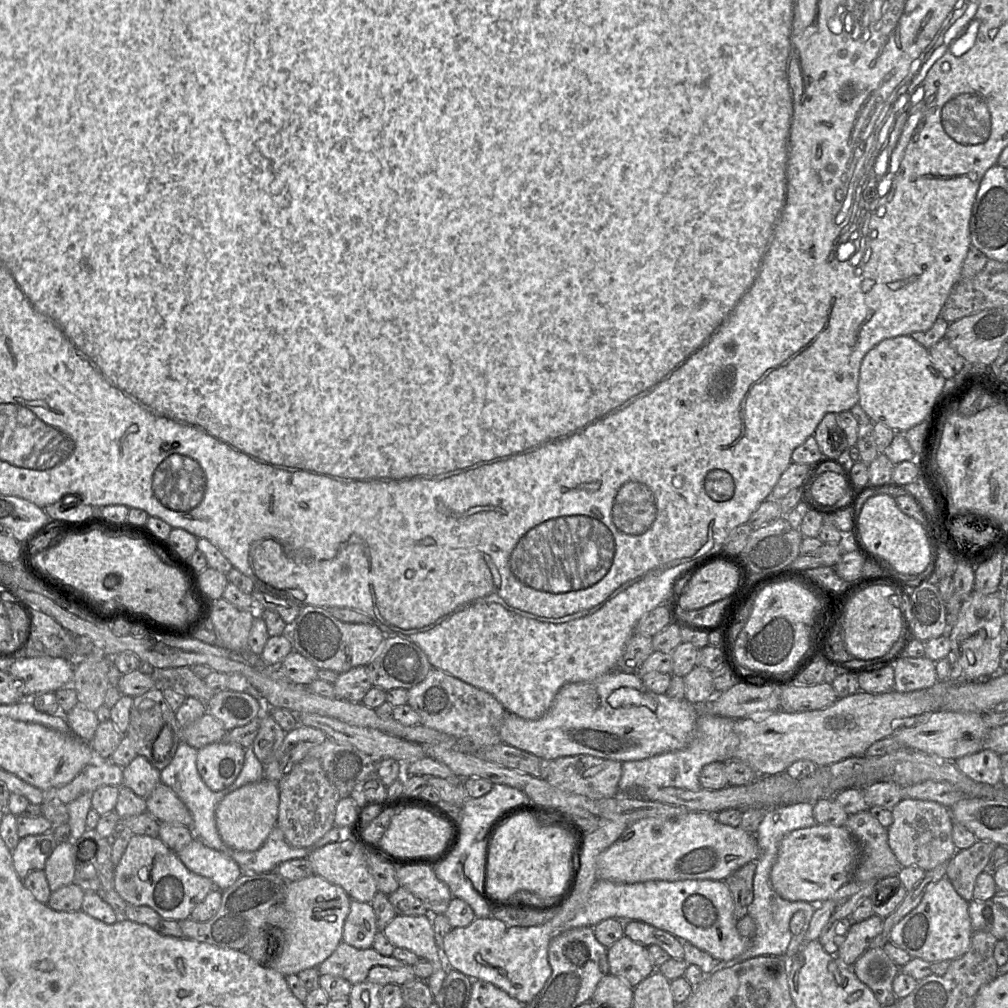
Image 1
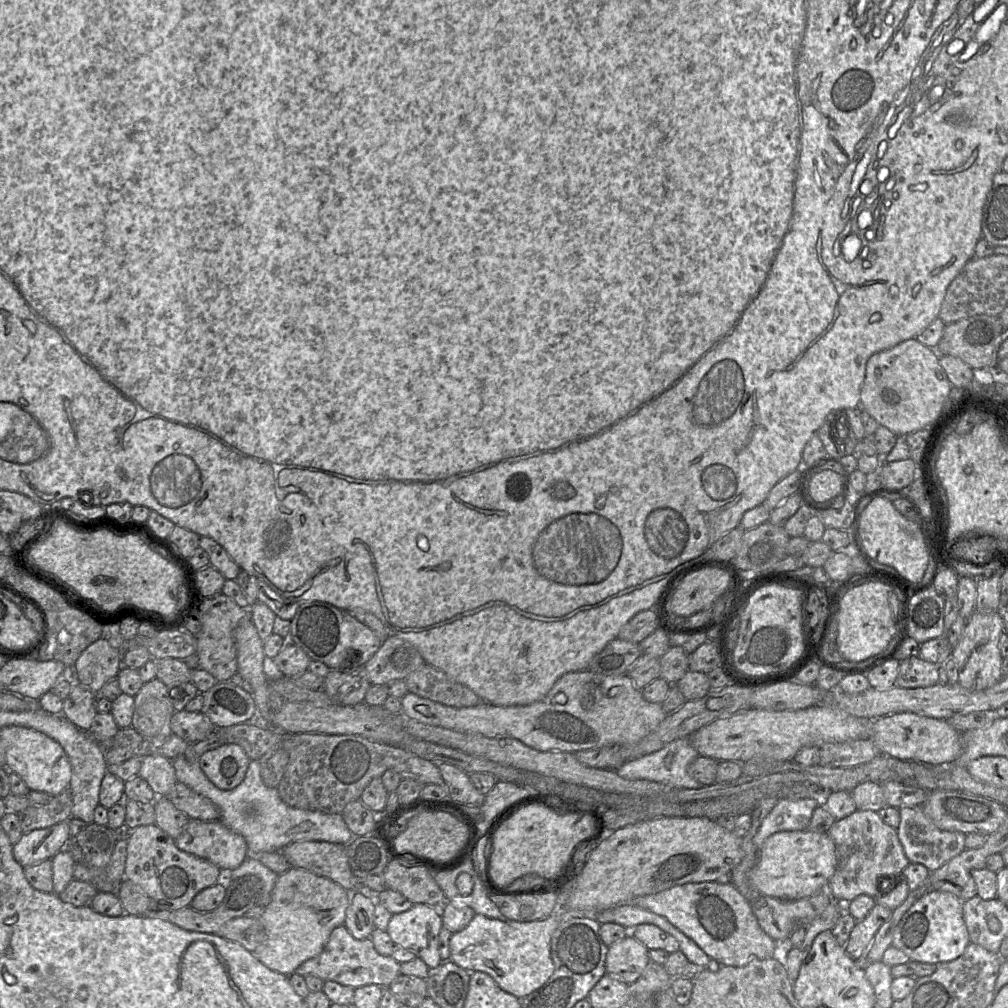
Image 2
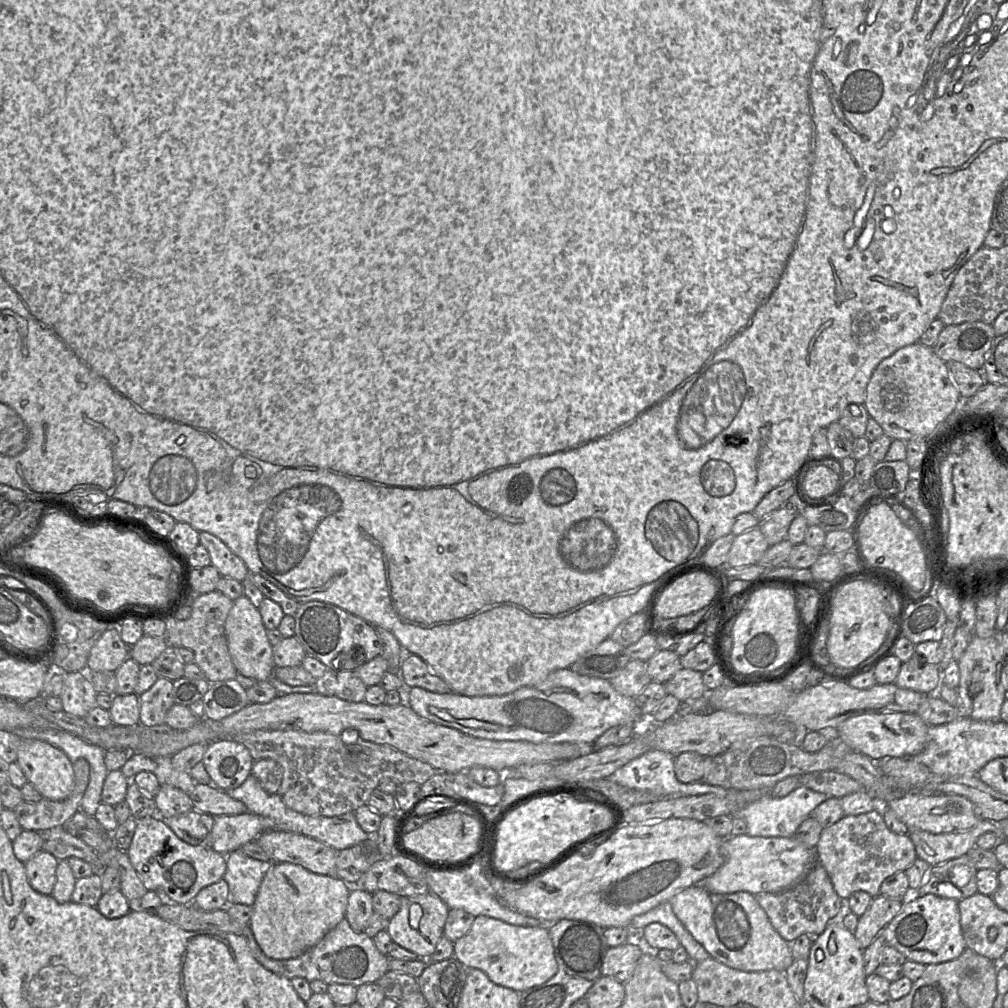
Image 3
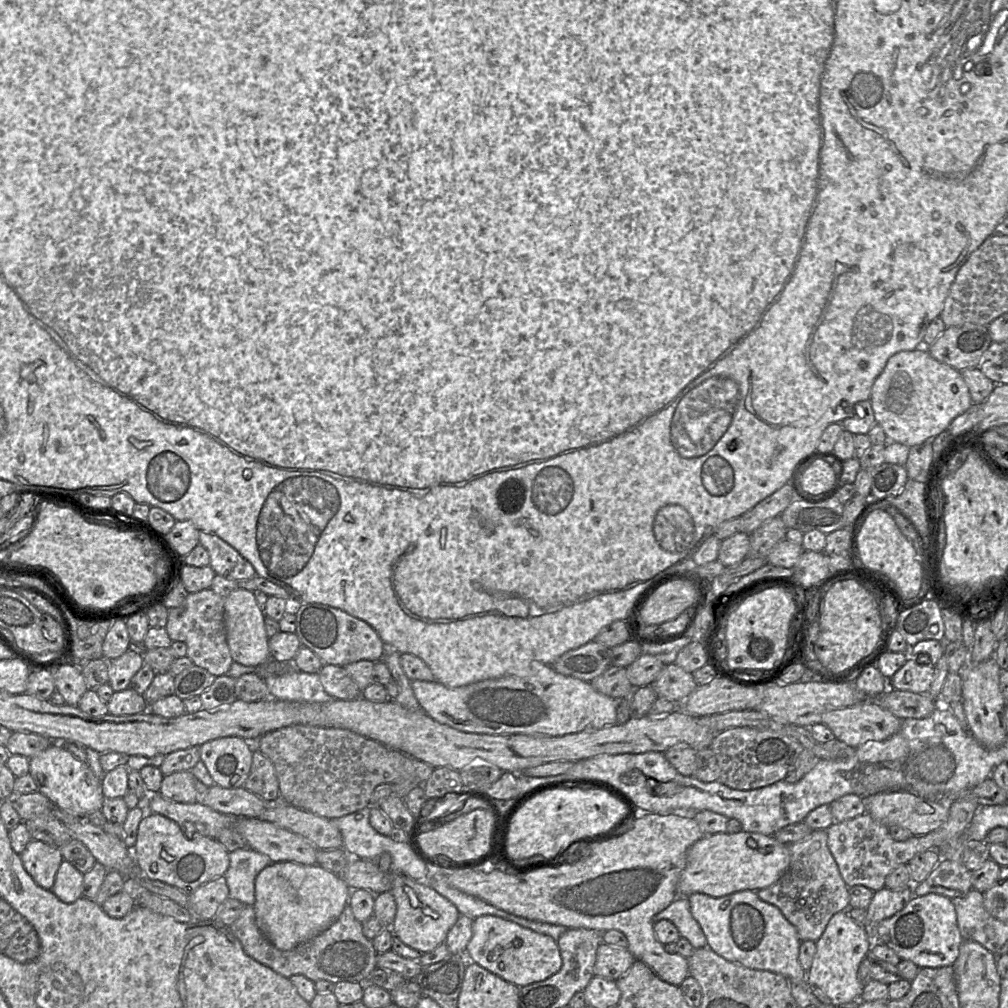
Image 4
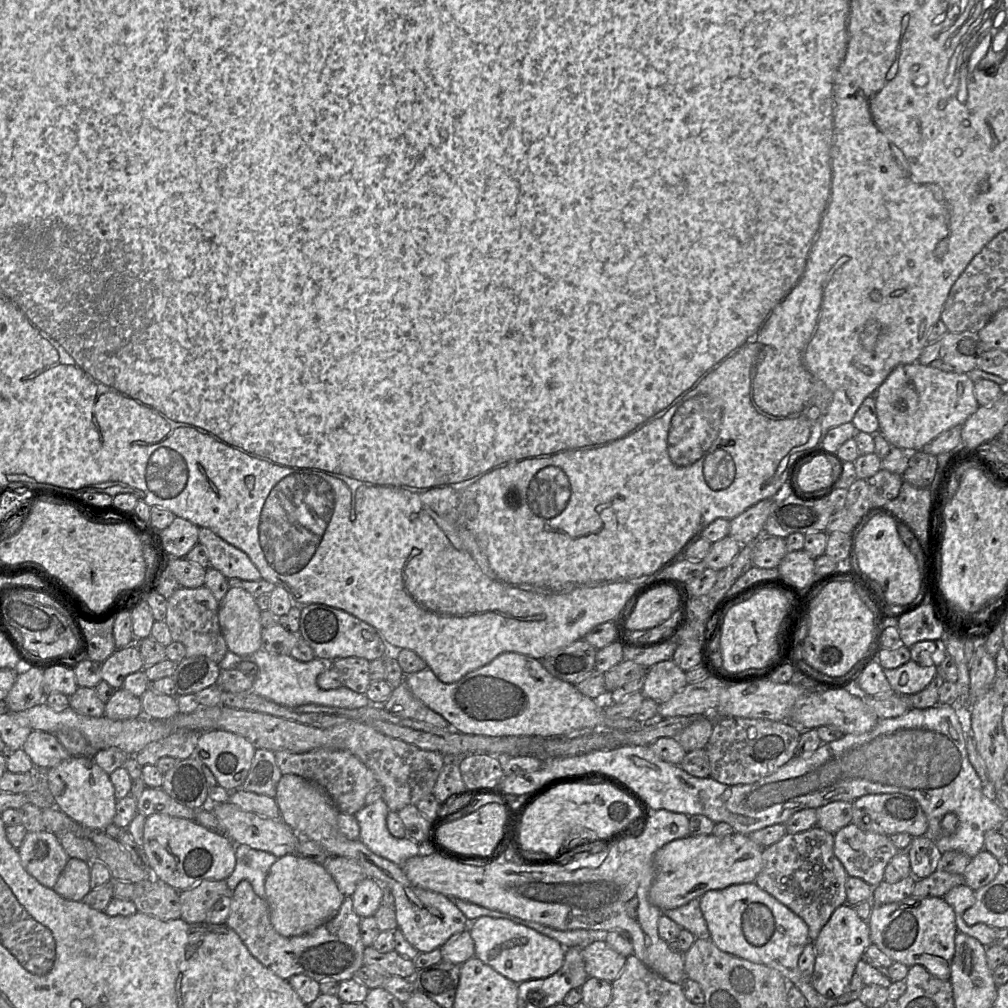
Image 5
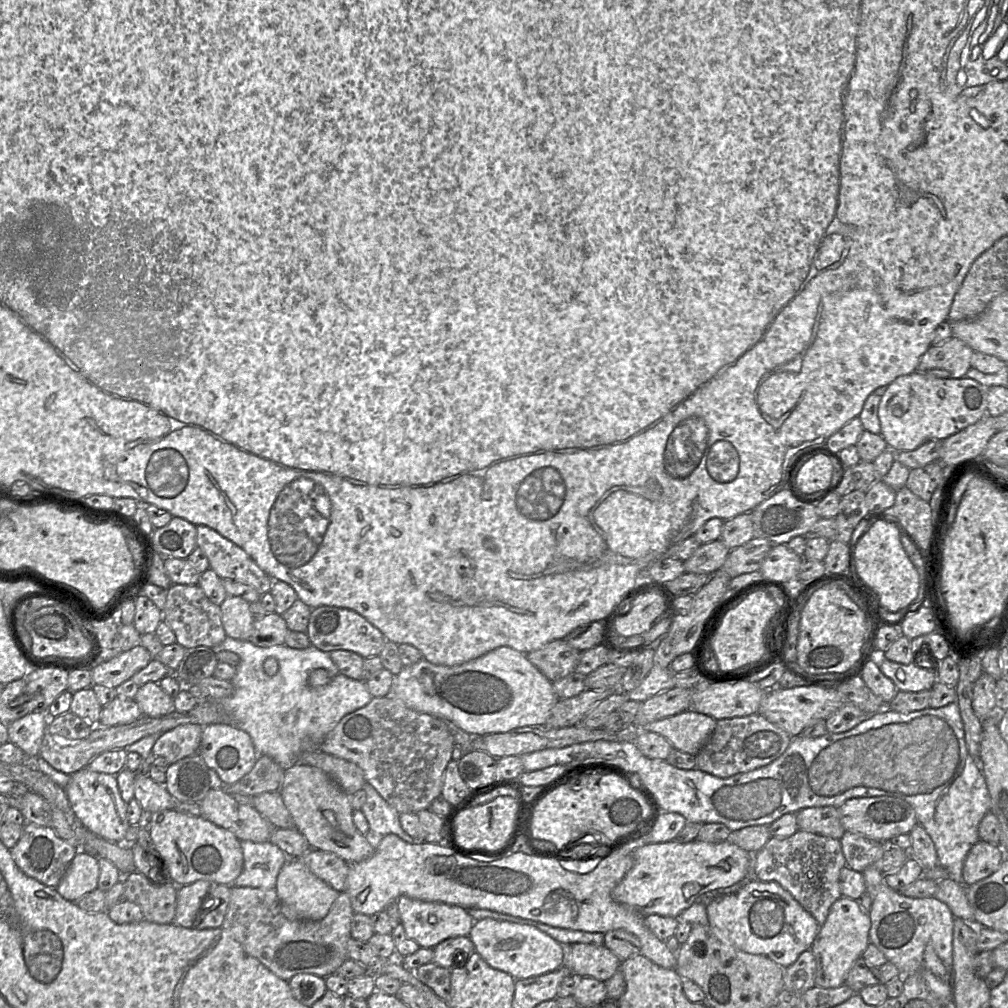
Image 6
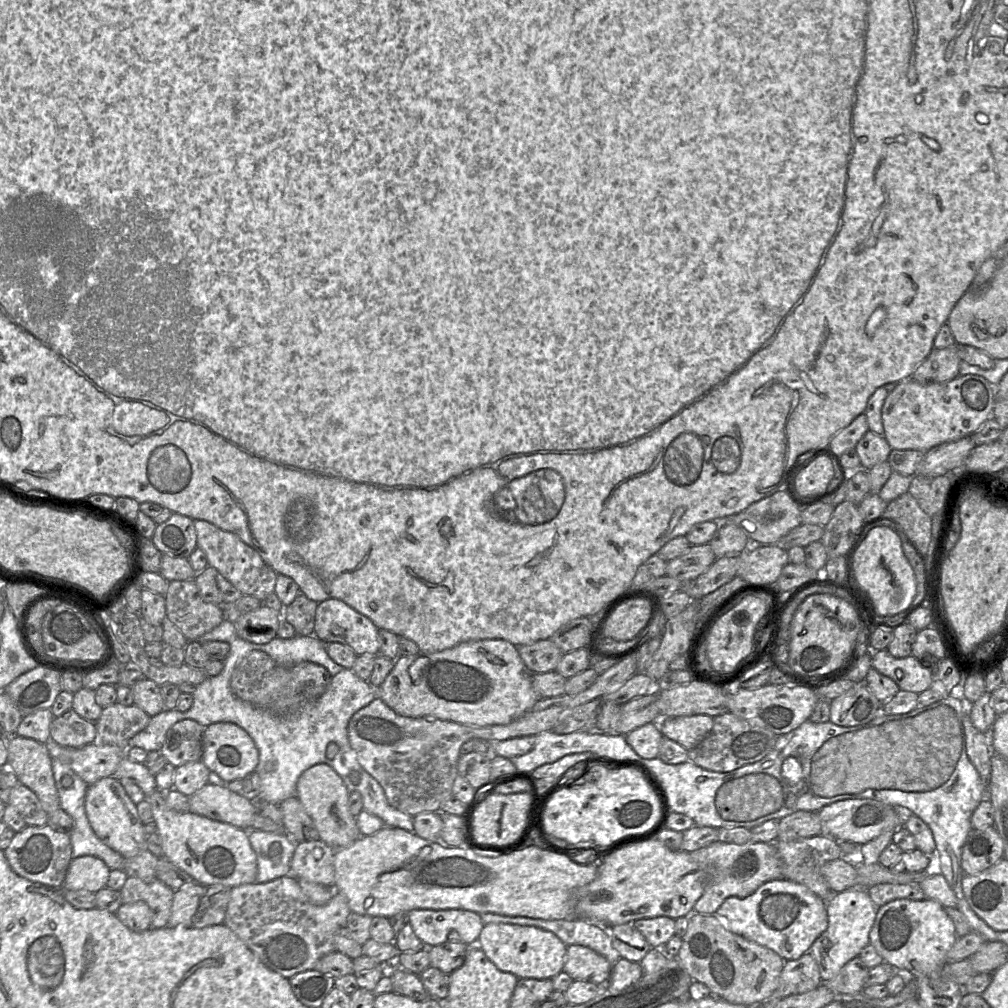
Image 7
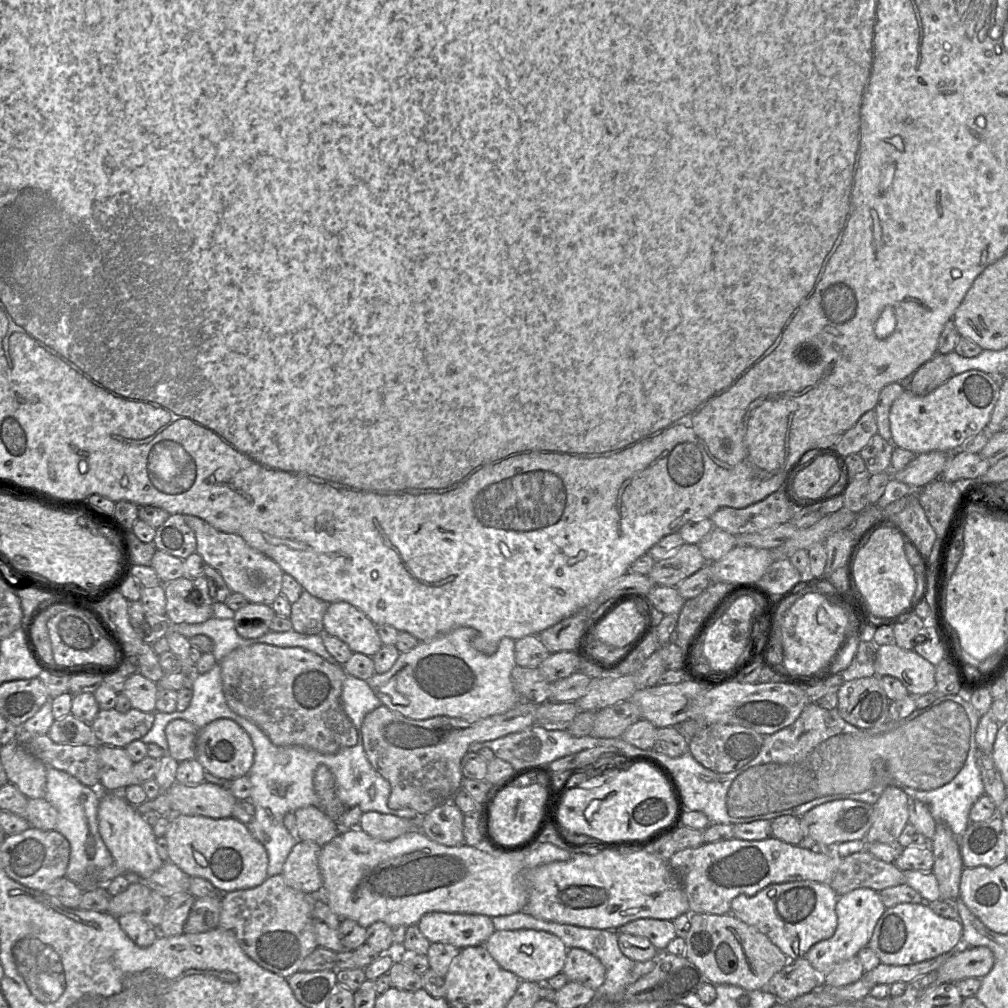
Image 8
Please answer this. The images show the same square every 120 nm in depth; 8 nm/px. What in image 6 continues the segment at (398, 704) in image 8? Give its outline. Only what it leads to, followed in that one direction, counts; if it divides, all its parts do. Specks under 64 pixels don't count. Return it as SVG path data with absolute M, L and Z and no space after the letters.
M507 646L498 647L476 659L455 666L432 664L424 658L412 665L403 666L394 676L391 696L416 712L449 720L471 735L506 733L521 727L544 726L549 712L559 700L552 682L527 656Z

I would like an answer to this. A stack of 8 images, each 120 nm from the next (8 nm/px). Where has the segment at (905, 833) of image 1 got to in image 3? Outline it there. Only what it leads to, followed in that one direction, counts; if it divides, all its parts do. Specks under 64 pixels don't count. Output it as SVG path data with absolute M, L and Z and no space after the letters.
M981 818L979 823L963 832L934 834L923 830L910 830L917 857L932 867L966 855L978 838L987 831L995 830L995 823Z

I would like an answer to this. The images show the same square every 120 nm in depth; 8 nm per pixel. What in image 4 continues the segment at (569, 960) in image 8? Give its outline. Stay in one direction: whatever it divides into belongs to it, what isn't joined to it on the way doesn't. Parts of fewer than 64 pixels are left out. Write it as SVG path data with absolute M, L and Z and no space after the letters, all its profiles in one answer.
M602 942L596 953L594 975L616 981L629 971L635 960L628 948L617 948Z

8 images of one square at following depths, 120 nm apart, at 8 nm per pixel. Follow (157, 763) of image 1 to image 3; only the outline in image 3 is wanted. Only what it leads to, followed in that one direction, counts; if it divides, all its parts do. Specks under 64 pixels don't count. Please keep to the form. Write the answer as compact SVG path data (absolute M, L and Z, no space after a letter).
M158 677L156 682L139 695L139 723L147 727L165 724L167 711L173 706L173 681Z

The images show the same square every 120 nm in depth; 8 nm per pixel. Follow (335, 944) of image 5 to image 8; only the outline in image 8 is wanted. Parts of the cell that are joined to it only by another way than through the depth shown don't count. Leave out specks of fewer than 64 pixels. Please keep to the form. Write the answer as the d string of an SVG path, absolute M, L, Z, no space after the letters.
M281 874L271 876L254 888L223 893L218 927L231 932L243 951L261 967L289 978L300 971L303 960L319 947L312 921L315 899L318 896L322 895L308 894L288 886Z

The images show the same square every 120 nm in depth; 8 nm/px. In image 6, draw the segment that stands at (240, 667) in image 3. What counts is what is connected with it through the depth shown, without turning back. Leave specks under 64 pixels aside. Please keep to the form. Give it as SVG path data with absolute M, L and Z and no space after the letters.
M227 595L220 609L226 636L237 640L249 640L254 623L250 604L241 597Z

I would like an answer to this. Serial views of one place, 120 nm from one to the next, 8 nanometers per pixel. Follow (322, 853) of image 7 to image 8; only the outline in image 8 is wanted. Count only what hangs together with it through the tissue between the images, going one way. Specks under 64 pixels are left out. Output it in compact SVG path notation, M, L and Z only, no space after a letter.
M298 841L289 853L281 872L285 883L312 895L322 895L323 878L318 865L322 846L311 841Z

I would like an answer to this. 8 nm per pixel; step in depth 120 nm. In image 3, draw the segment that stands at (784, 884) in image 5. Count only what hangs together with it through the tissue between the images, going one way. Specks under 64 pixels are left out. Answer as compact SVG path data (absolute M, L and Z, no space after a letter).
M819 862L794 887L777 894L760 893L755 895L755 899L767 914L773 928L788 943L792 943L802 934L811 937L820 935L829 920L838 914L847 901L837 895L825 868Z

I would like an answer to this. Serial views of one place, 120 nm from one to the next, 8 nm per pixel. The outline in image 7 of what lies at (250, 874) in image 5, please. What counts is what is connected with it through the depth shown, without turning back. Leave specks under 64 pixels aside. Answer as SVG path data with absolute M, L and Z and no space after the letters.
M248 830L250 845L257 856L256 884L291 874L296 842L287 833Z

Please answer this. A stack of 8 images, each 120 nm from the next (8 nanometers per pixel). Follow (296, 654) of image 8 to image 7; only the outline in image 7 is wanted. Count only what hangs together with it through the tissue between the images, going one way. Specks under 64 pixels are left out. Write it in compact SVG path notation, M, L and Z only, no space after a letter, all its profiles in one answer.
M252 651L235 667L231 678L232 693L241 700L271 713L291 717L312 706L327 690L332 676L322 665L301 662L291 667L278 665L263 651Z

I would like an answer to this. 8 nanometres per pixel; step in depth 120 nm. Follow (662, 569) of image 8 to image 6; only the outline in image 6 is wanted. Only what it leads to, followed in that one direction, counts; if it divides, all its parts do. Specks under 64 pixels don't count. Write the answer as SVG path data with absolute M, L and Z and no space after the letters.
M719 539L700 544L693 554L683 561L685 572L712 575L722 567L729 551Z

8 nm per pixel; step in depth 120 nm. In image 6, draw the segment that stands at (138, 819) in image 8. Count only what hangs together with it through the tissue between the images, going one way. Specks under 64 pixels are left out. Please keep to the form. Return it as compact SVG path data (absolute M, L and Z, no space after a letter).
M85 767L70 775L64 790L73 813L84 827L103 839L123 843L130 824L126 816L127 803L121 798L116 775L95 772Z

